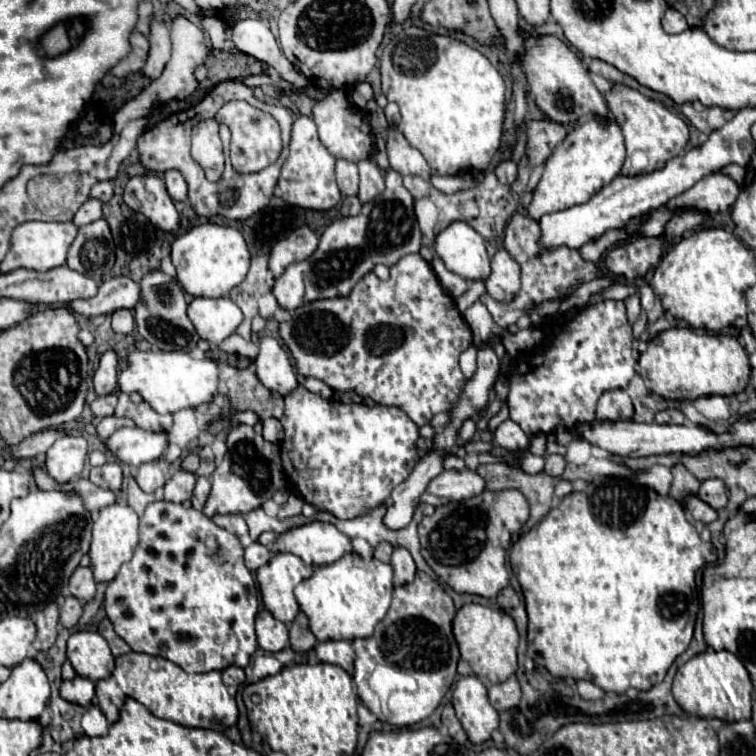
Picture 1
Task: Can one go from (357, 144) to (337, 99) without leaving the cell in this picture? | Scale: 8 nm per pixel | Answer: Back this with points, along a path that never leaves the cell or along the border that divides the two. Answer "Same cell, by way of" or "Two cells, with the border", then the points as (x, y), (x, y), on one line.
Same cell, by way of (342, 142)

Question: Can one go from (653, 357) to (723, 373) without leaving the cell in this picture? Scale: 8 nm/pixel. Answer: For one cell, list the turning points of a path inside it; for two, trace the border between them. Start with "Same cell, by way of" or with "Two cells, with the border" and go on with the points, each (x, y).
Same cell, by way of (658, 366)

